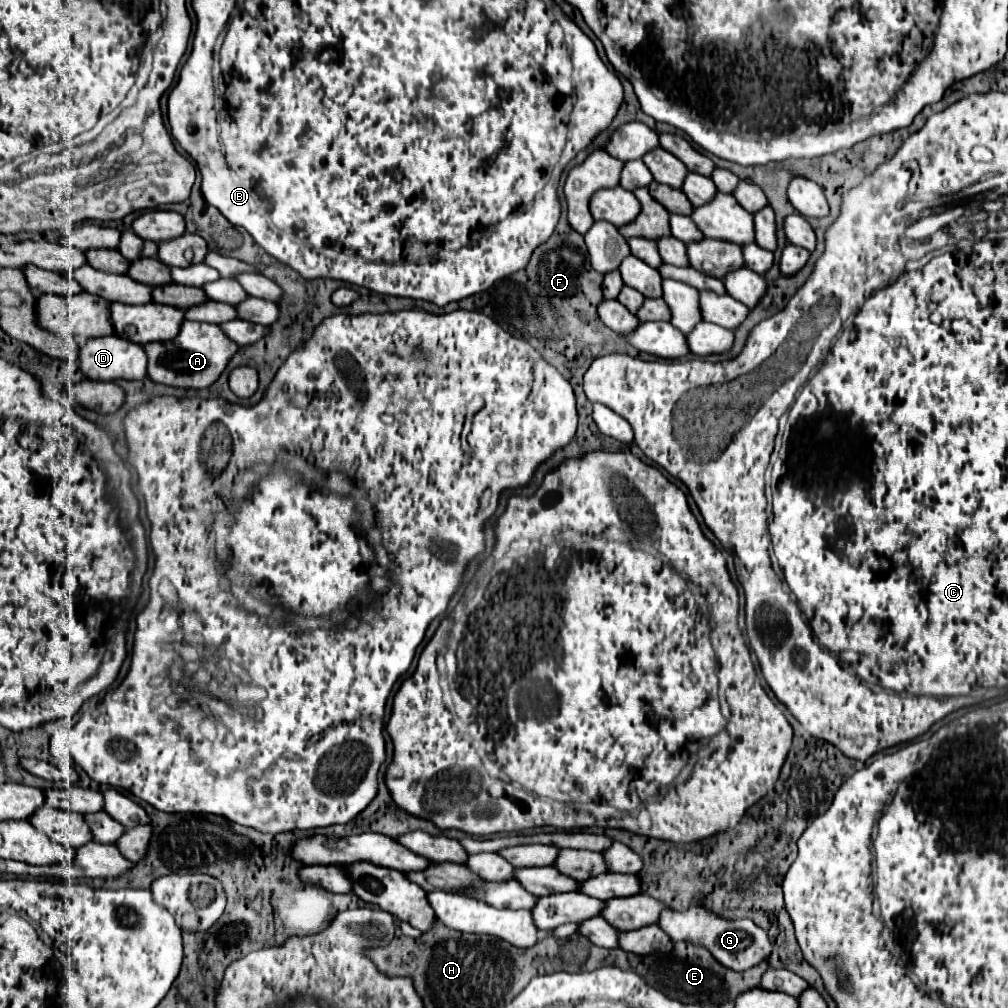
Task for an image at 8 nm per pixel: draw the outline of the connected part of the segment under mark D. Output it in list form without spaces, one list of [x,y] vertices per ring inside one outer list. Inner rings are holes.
[[[120,336],[86,340],[80,348],[78,362],[90,380],[140,380],[146,376],[144,348]]]

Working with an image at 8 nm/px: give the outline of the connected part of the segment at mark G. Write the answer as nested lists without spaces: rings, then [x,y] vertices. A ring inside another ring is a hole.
[[[696,896],[690,900],[688,908],[684,912],[674,910],[674,908],[664,908],[658,918],[658,926],[670,936],[672,942],[688,942],[688,944],[698,944],[708,948],[708,952],[726,968],[732,968],[736,972],[748,970],[768,958],[772,946],[764,930],[760,930],[752,920],[742,918],[742,920],[728,920],[716,912],[712,912],[704,904],[704,896]]]

